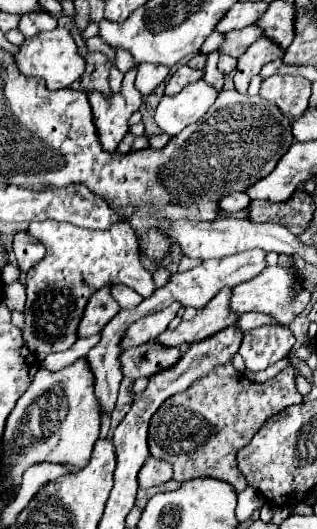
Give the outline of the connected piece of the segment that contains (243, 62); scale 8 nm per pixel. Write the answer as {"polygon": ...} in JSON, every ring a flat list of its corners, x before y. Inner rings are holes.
{"polygon":[[262,36,260,40,256,40,240,58,238,58,238,68,236,68,236,74,234,74,234,84,236,84,236,90,238,92,246,92,248,90,248,84,250,84,250,78,256,76,260,72,260,68,276,58,282,58,284,56,284,50,272,42,270,38]]}

